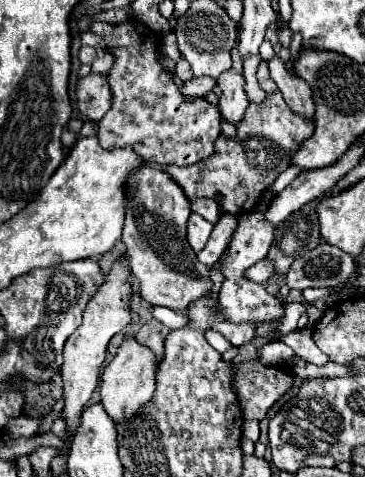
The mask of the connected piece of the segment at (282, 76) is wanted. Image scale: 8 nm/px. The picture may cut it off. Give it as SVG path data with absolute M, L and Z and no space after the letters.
M273 57L271 61L267 61L267 65L269 65L269 75L275 81L275 85L279 87L279 91L283 93L283 99L287 101L287 105L295 113L313 119L315 107L313 107L309 85L301 77L289 73L285 63L279 57Z

